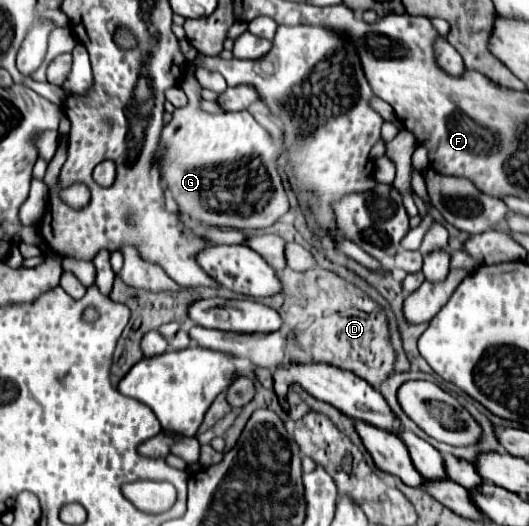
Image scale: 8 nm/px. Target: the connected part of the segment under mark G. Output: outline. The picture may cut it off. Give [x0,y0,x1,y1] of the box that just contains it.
[157,73,289,227]

